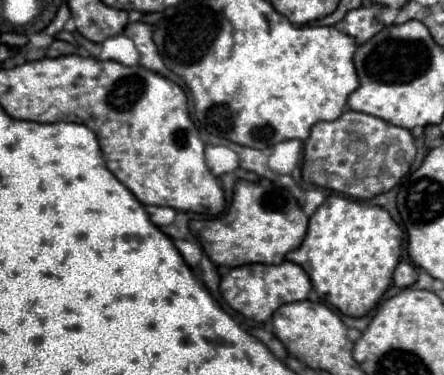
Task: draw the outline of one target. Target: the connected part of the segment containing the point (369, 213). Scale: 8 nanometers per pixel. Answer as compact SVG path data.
M332 194L324 200L324 204L310 218L308 234L306 234L302 246L288 252L286 260L294 262L306 270L306 274L312 280L314 290L318 292L318 296L324 302L338 308L346 316L360 318L360 316L366 316L380 302L380 298L392 284L392 274L394 274L394 270L400 262L400 254L402 254L402 238L404 238L402 228L380 206L368 206L368 204L360 204L360 202L344 198L344 196Z

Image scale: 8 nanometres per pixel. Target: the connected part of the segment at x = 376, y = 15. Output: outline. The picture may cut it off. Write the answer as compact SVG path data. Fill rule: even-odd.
M364 6L348 12L348 16L342 20L342 32L352 36L356 44L366 44L376 32L384 28L384 22L380 20L380 8Z

